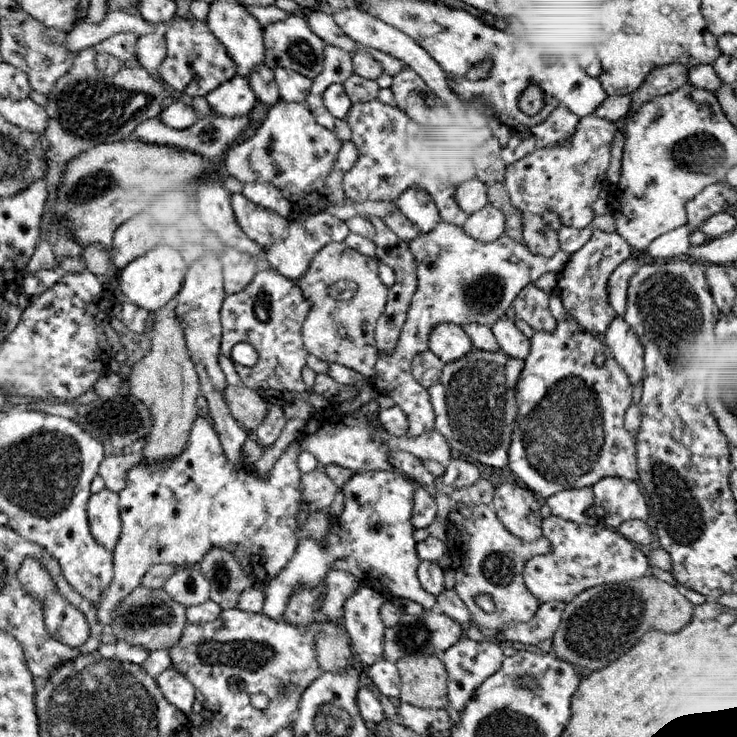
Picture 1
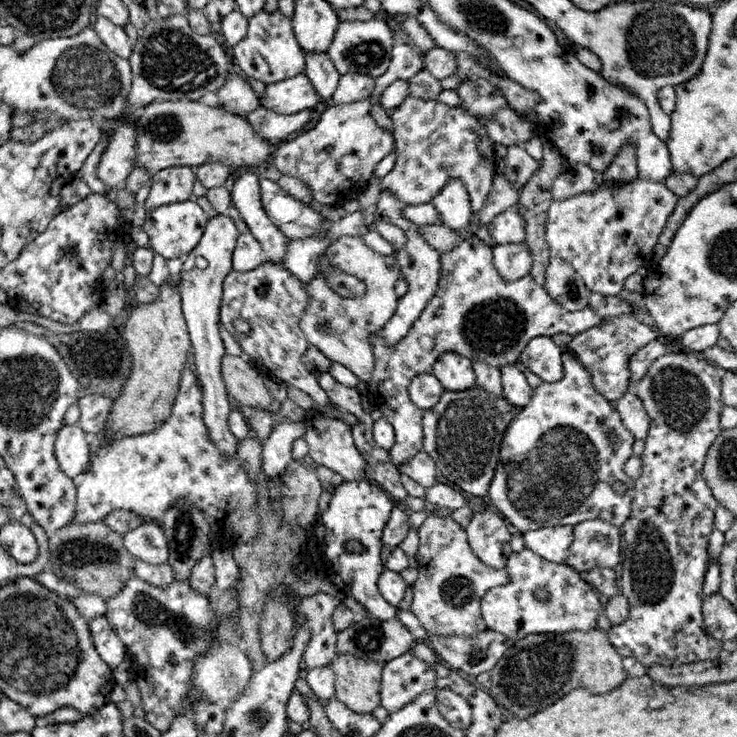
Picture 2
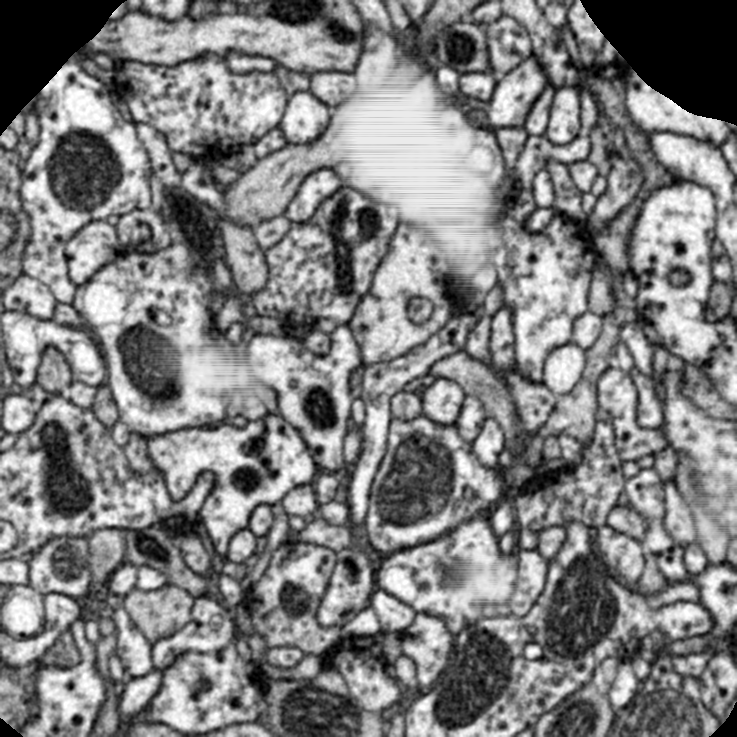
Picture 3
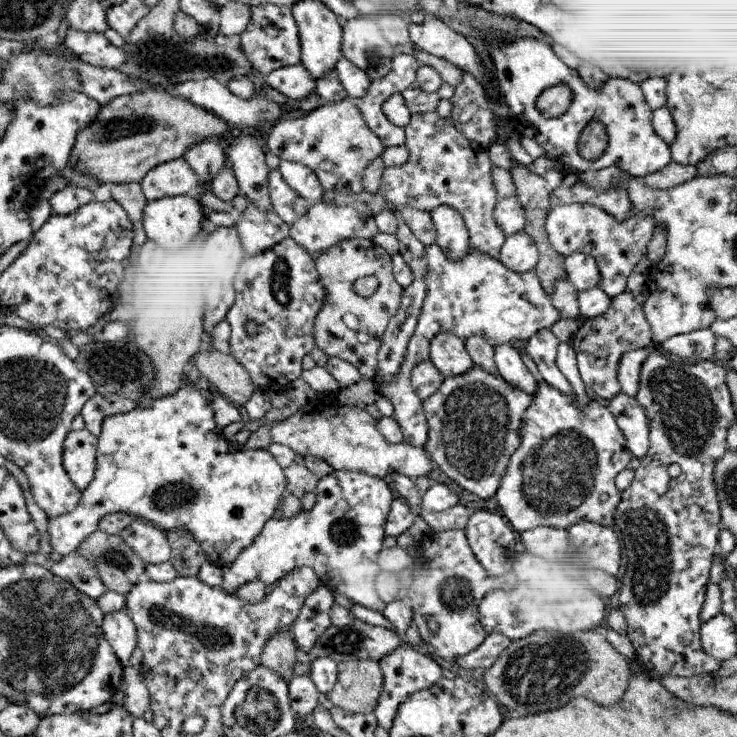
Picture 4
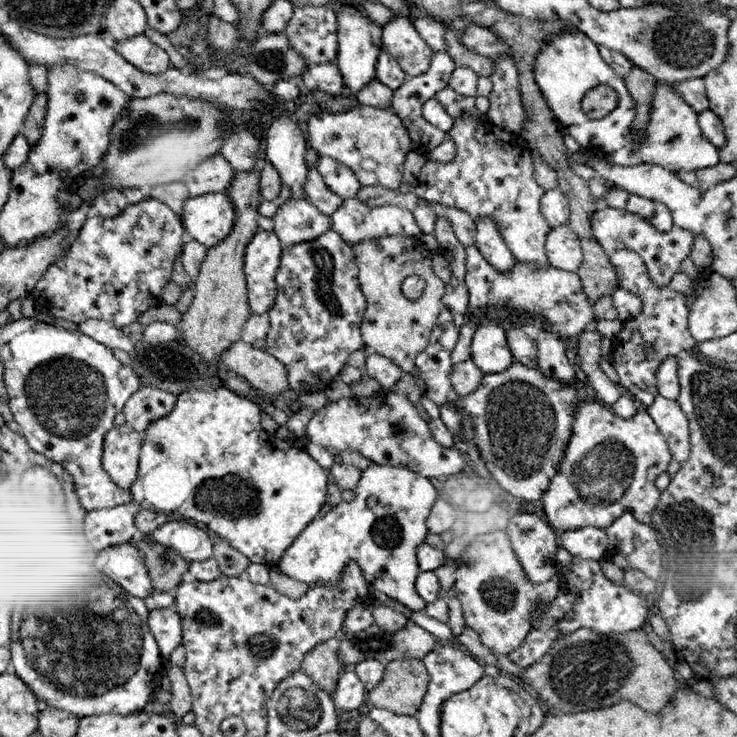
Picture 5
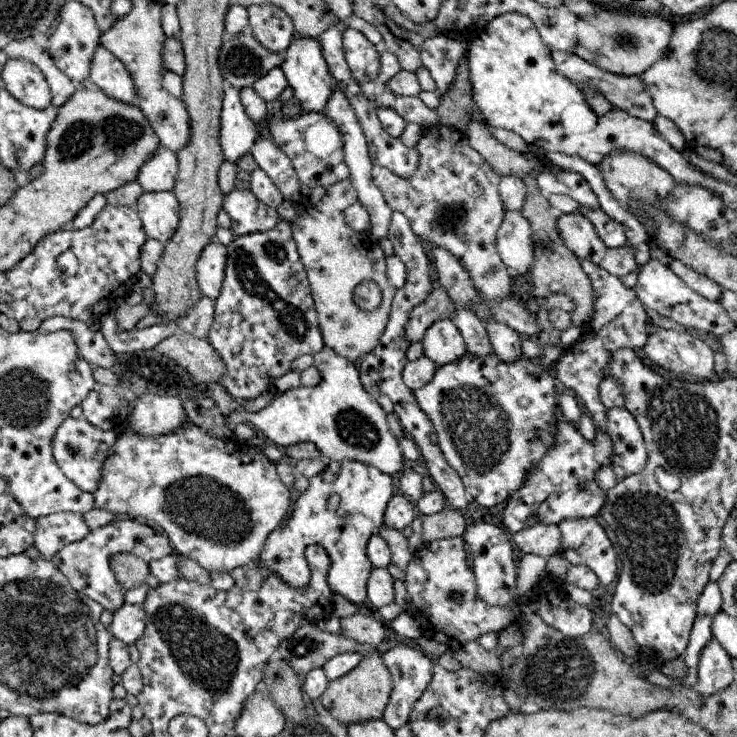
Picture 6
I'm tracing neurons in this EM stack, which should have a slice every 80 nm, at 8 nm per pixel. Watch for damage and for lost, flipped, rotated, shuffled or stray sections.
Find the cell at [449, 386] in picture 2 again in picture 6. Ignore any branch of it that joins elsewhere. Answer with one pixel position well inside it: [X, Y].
[444, 344]

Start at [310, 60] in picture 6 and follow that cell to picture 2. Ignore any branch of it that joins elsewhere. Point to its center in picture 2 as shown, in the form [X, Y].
[316, 24]

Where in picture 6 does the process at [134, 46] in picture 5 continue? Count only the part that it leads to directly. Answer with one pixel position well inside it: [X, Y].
[108, 74]

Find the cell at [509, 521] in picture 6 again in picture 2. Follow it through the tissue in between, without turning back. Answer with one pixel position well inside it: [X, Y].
[555, 471]

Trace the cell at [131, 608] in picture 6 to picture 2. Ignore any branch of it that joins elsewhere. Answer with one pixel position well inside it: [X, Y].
[110, 648]

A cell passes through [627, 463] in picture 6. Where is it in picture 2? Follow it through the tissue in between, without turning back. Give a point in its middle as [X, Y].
[630, 407]

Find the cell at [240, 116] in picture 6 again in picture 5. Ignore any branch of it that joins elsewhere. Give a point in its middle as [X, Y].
[286, 147]

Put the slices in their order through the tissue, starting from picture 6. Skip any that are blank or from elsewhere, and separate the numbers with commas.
6, 3, 5, 4, 1, 2

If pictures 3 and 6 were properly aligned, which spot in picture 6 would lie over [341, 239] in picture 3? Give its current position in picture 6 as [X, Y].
[265, 286]

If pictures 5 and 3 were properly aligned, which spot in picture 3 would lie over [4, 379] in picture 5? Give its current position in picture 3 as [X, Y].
[46, 119]

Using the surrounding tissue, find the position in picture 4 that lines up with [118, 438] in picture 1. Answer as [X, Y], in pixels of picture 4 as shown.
[107, 386]

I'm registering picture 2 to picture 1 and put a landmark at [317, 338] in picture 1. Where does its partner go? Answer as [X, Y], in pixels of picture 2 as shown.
[319, 330]

